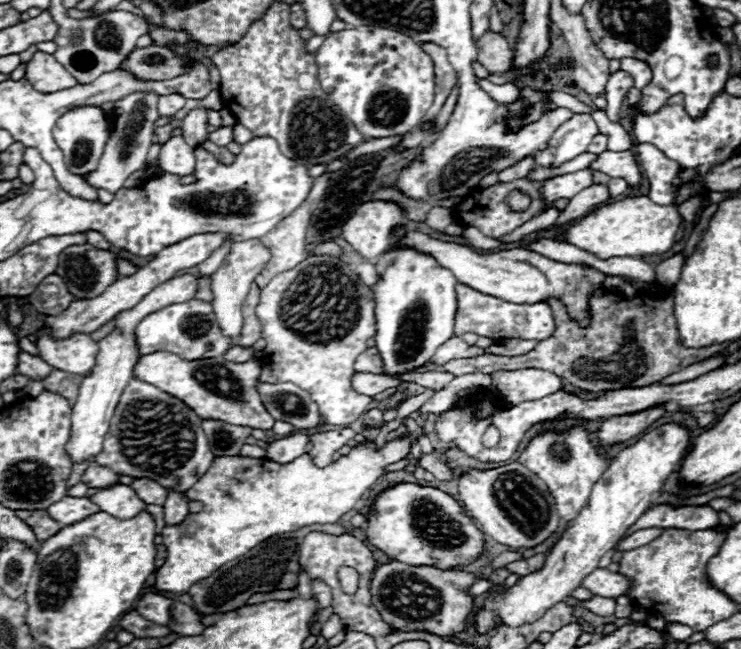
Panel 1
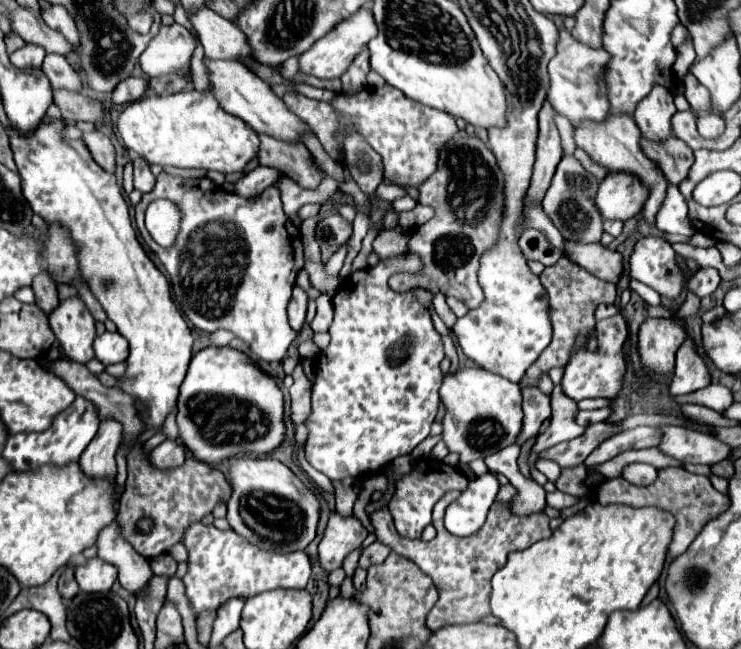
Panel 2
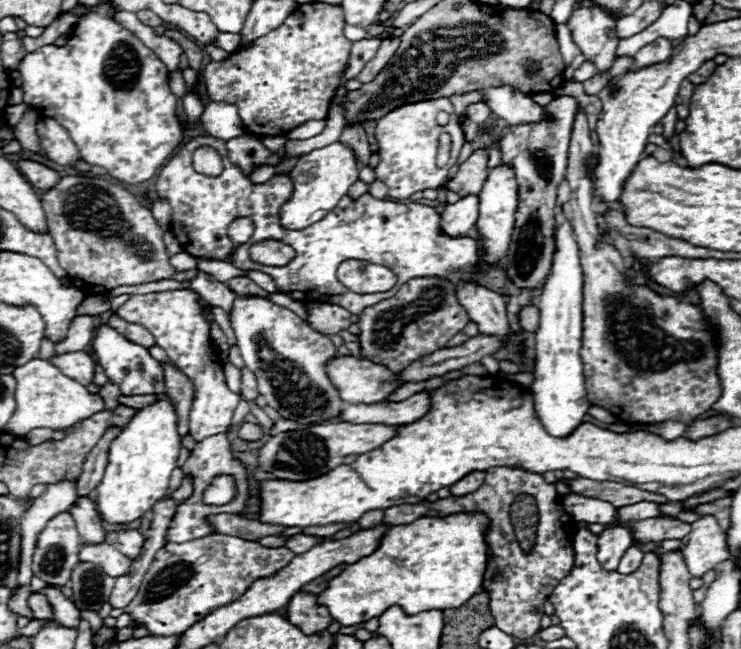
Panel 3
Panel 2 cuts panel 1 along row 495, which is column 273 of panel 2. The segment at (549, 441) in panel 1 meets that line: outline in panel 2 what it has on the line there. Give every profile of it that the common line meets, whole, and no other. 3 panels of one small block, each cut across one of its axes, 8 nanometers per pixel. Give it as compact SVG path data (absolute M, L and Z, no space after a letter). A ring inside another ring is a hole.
M202 522L192 524L184 532L182 544L188 550L188 572L182 582L194 618L200 618L206 610L218 610L230 598L244 600L276 588L304 590L310 578L310 560L304 552L264 552L232 530L218 530L214 526L204 526Z

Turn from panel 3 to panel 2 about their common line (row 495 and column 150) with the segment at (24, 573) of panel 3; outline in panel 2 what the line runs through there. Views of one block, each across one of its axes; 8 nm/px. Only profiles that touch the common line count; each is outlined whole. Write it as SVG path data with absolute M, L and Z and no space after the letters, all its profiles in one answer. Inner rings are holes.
M160 26L160 32L152 38L148 48L140 56L140 66L148 76L164 76L176 74L188 80L188 88L192 90L190 80L190 60L196 50L196 36L180 26Z

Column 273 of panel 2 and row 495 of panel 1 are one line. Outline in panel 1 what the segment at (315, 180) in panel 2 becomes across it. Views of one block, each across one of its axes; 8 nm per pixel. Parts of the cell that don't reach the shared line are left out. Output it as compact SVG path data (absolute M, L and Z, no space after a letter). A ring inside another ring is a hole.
M136 478L132 484L130 484L138 498L146 504L164 504L166 498L168 498L168 492L164 490L164 486L160 486L158 482L148 482L148 478Z

